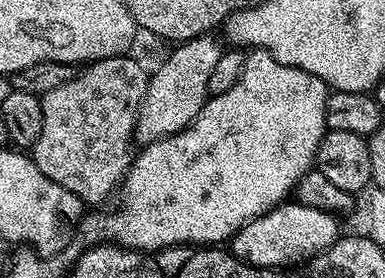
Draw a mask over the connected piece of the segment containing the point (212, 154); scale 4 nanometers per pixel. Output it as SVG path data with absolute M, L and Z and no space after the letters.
M249 51L238 82L234 82L226 94L207 100L189 128L143 145L135 153L119 193L120 216L108 216L100 221L85 215L78 227L81 245L99 244L107 237L122 248L156 254L161 248L176 245L220 246L231 241L239 228L285 203L295 193L297 182L313 171L316 151L328 128L326 98L329 91L328 85L314 78L314 74L286 66L268 52Z

